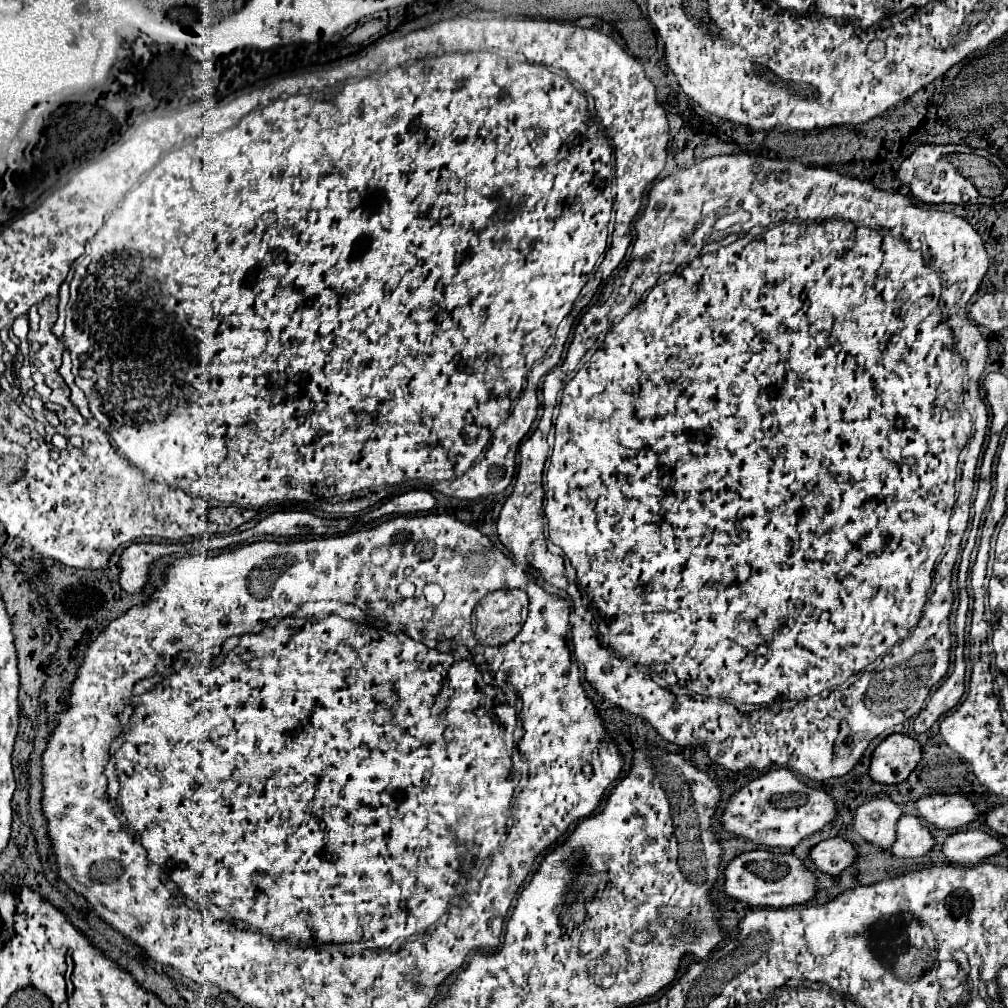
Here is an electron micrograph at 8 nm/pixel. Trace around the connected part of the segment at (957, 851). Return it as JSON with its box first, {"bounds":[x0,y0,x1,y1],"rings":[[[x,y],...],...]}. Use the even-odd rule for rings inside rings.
{"bounds":[944,830,1004,864],"rings":[[[966,830],[950,836],[944,844],[944,856],[958,864],[978,864],[980,860],[1004,850],[1004,844],[982,830]]]}

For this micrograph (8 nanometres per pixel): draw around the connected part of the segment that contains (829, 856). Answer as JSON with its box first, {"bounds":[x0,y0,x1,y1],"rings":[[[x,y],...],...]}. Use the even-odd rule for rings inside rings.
{"bounds":[810,838,858,874],"rings":[[[830,838],[820,842],[810,852],[812,862],[818,870],[826,874],[840,874],[844,868],[852,866],[858,858],[858,850],[854,842],[848,842],[844,838]]]}

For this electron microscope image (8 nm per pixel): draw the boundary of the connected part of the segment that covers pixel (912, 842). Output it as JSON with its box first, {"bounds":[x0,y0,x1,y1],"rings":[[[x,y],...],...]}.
{"bounds":[890,814,934,858],"rings":[[[908,814],[902,816],[902,820],[898,820],[898,840],[890,848],[894,856],[918,858],[928,854],[934,846],[934,836],[924,820]]]}

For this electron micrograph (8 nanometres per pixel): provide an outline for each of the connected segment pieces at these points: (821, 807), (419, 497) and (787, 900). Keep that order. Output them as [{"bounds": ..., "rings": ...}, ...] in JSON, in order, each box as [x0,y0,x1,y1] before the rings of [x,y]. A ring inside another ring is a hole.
[{"bounds":[722,770,838,848],"rings":[[[770,770],[766,776],[760,776],[752,782],[748,782],[740,792],[736,792],[730,798],[730,804],[722,816],[722,824],[728,832],[734,832],[736,836],[742,836],[746,840],[752,840],[756,844],[764,844],[770,848],[794,848],[798,846],[806,836],[822,832],[828,824],[834,824],[838,818],[838,808],[832,796],[828,796],[820,788],[812,788],[806,782],[798,780],[798,776],[790,770]]]},{"bounds":[374,490,436,520],"rings":[[[412,490],[406,494],[400,494],[386,504],[378,506],[374,510],[374,520],[388,516],[388,514],[418,514],[418,512],[428,512],[436,506],[436,498],[430,492],[424,490]]]},{"bounds":[724,850,818,908],"rings":[[[766,850],[744,852],[736,860],[732,860],[726,868],[724,892],[740,902],[748,902],[754,906],[788,908],[788,906],[806,904],[816,896],[816,890],[818,890],[816,876],[794,854],[766,852]]]}]

